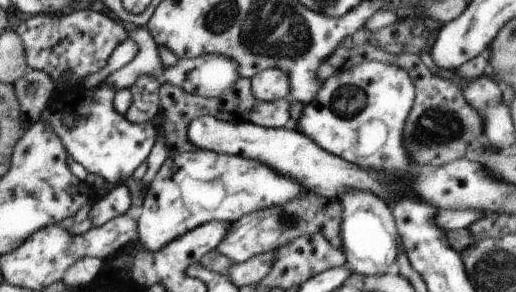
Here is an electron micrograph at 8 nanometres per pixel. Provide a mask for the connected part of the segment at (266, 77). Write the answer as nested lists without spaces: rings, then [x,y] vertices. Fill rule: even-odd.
[[[267,68],[250,77],[250,91],[256,101],[272,102],[288,99],[291,79],[284,70]]]

